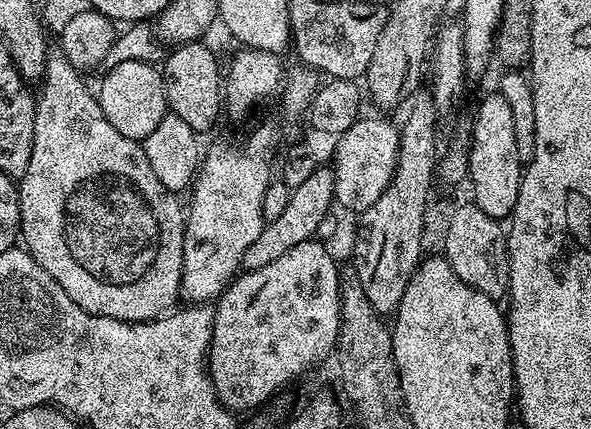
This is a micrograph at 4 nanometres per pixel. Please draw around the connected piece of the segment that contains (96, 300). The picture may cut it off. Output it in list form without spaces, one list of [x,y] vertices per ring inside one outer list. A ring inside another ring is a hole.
[[[58,42],[49,43],[44,63],[44,78],[38,88],[36,113],[34,114],[34,146],[30,150],[30,166],[26,166],[26,174],[19,177],[18,191],[20,193],[20,236],[23,247],[35,258],[38,266],[70,294],[72,301],[91,316],[105,316],[115,320],[129,322],[143,322],[155,320],[163,316],[173,307],[175,300],[181,299],[180,283],[182,282],[182,266],[184,265],[184,225],[186,212],[178,201],[177,193],[168,192],[162,182],[154,175],[150,162],[146,159],[144,145],[139,140],[126,138],[126,134],[118,134],[110,122],[106,122],[106,114],[102,114],[102,106],[97,93],[88,89],[88,84],[83,80],[81,69],[74,67],[65,51]]]

